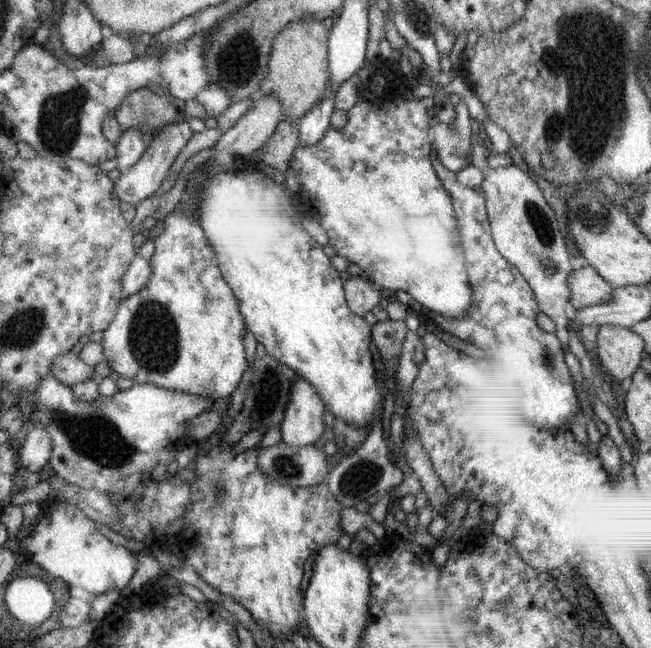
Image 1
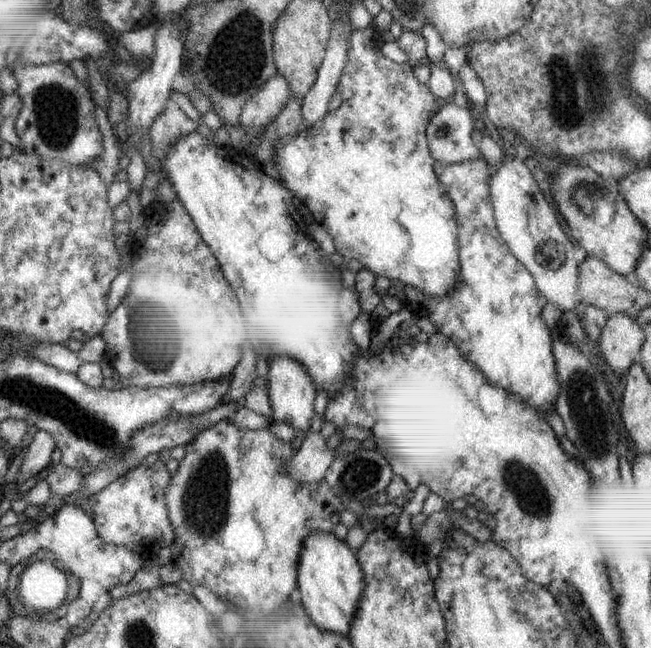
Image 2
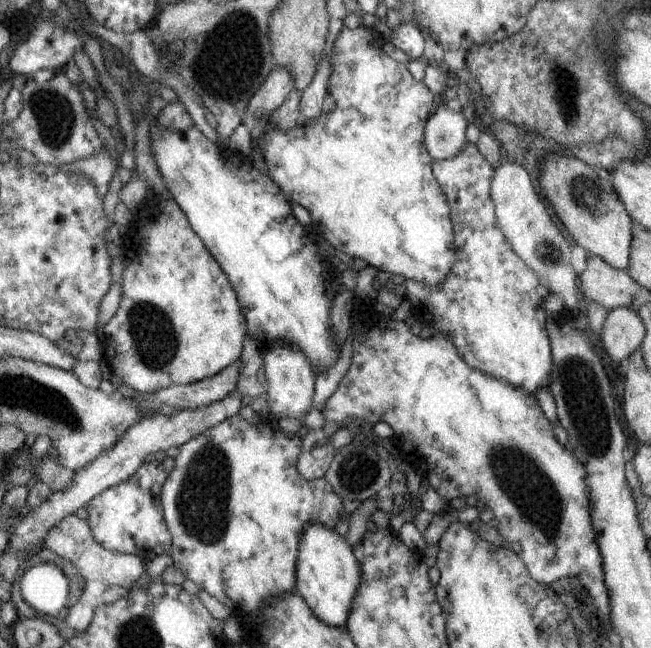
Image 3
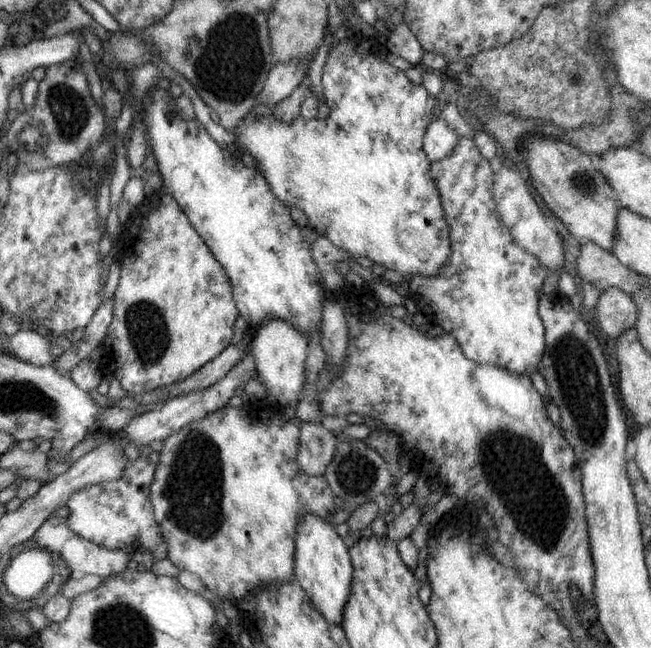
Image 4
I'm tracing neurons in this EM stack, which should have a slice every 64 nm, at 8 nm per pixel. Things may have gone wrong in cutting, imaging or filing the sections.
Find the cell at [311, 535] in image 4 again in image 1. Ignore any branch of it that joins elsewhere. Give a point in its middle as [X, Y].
[336, 608]

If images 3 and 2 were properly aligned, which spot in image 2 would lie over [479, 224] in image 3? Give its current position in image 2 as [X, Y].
[480, 225]

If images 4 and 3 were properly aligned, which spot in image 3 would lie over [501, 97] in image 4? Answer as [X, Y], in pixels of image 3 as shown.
[498, 96]

